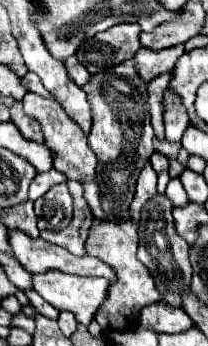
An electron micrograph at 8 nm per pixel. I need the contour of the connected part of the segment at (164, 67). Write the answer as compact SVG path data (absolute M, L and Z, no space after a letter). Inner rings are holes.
M175 45L169 49L161 49L161 51L153 51L153 49L145 49L141 47L139 53L135 55L135 63L139 69L139 75L143 77L143 81L151 81L161 73L167 73L175 67L175 61L183 55L183 45Z

